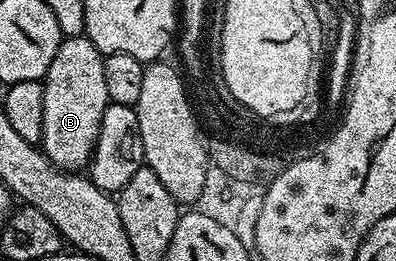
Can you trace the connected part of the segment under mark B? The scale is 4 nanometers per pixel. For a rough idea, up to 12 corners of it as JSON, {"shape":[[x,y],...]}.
{"shape":[[85,34],[48,65],[41,148],[63,171],[90,162],[110,102]]}

